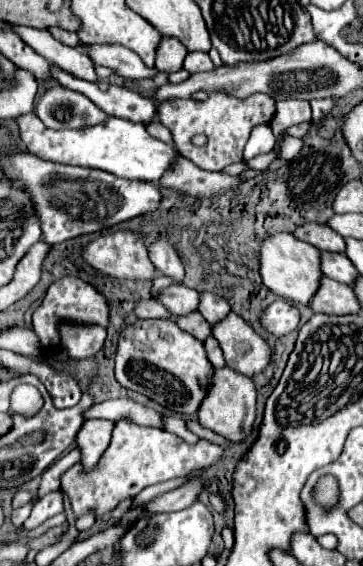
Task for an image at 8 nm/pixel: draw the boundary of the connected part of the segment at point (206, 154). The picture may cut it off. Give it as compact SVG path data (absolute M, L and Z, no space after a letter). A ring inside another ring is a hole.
M223 92L209 94L205 102L195 102L191 98L177 98L177 100L165 100L157 106L157 118L163 126L167 126L173 134L175 148L189 158L195 166L203 170L221 170L227 164L241 162L243 160L243 146L249 138L249 132L257 124L267 124L275 114L275 100L265 94L253 94L245 100L227 96ZM195 134L205 134L207 144L203 148L197 148L191 144L191 138Z

